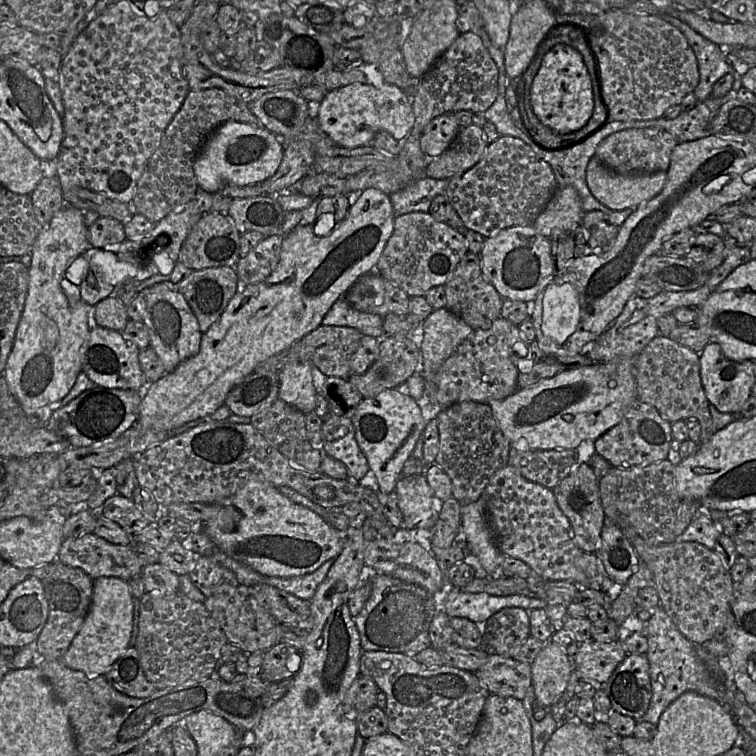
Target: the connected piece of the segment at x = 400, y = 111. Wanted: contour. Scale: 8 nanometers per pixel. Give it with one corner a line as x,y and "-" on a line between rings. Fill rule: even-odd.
354,83
330,90
315,107
315,118
322,131
338,146
344,148
372,146
375,134
384,130
399,142
399,152
414,122
412,99
398,86
388,83
380,88
366,83

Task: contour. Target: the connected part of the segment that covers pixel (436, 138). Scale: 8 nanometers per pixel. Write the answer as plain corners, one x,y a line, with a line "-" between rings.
442,114
435,117
425,128
420,147
428,158
442,155
453,143
461,127
454,114

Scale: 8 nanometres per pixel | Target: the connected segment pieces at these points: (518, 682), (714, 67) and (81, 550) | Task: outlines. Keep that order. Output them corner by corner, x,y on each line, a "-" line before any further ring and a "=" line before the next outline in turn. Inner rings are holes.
489,653
486,662
474,674
491,695
522,701
532,684
531,667
512,657
=
659,14
658,16
682,32
696,55
700,79
694,93
698,102
704,102
711,97
713,85
726,74
734,75
734,82
730,90
738,91
743,86
741,66
732,66
727,62
725,49
669,14
=
94,533
65,538
57,560
65,565
80,568
93,580
99,577
117,577
125,581
141,576
142,564
132,546
113,544

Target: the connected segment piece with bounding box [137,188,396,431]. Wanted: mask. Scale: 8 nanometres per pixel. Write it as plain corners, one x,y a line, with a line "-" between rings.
375,188
347,196
348,213
342,221
334,224
329,235
316,235
313,223
296,226
284,236
276,269
264,281
247,285
235,294
220,318
203,333
198,353
158,381
147,384
140,404
138,424
146,428
171,431
187,422
212,414
224,404
230,390
249,376
261,362
285,351
322,325
322,320
332,305
343,298
359,278
375,270
394,229
396,215
390,196

